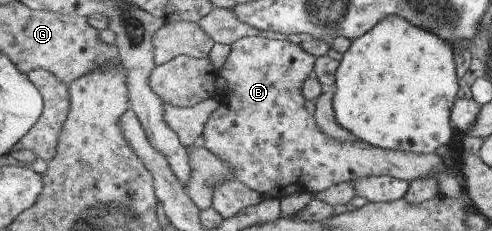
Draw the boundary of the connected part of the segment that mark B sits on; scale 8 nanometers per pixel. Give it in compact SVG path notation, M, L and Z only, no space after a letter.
M244 37L232 46L231 55L220 71L226 87L220 93L217 109L209 116L201 141L208 150L233 166L238 181L260 192L265 198L281 198L305 192L313 198L334 185L350 183L365 176L390 175L407 181L438 177L448 172L448 164L438 154L386 150L364 141L340 142L329 137L306 110L304 83L314 75L317 58L302 44L262 37Z

